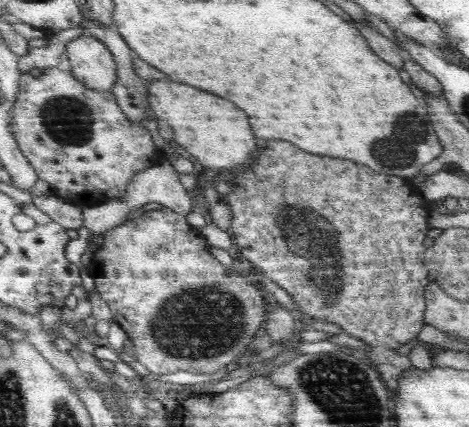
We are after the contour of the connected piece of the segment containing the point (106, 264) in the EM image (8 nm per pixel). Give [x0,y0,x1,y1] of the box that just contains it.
[89,205,269,376]

